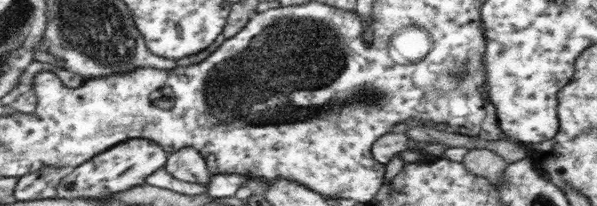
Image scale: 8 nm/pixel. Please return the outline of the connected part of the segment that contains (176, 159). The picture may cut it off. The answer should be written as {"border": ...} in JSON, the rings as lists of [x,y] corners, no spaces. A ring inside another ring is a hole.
{"border":[[[195,148],[168,154],[168,162],[164,168],[171,176],[187,182],[208,185],[211,180],[212,174],[209,174],[205,159]]]}

